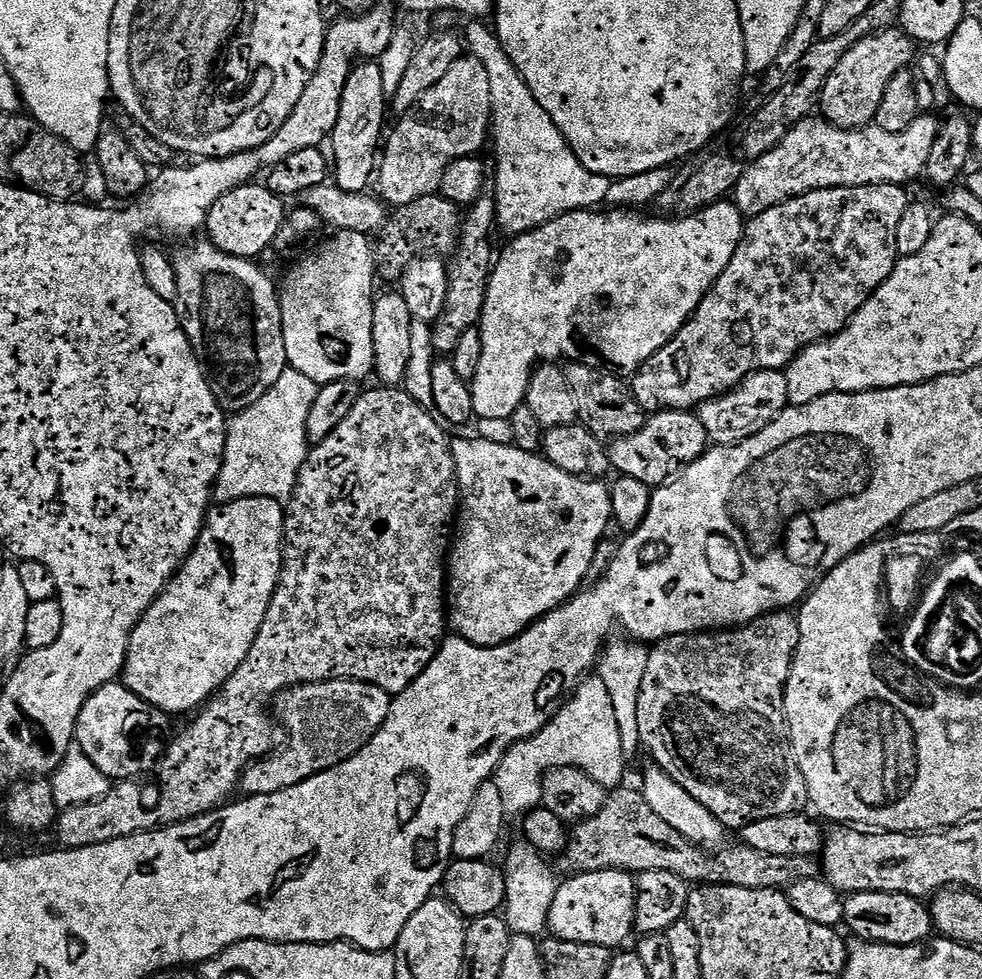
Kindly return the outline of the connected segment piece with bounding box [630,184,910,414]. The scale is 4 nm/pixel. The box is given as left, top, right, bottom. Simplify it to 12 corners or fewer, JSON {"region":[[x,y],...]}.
{"region":[[899,184],[745,223],[631,377],[699,409],[841,332],[896,268]]}

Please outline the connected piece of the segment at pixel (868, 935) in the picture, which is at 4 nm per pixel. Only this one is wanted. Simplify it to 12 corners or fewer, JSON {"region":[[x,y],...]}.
{"region":[[853,892],[843,927],[869,944],[910,946],[933,935],[923,899]]}

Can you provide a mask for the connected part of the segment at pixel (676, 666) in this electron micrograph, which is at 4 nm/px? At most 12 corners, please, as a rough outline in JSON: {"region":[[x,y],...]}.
{"region":[[791,611],[648,653],[638,734],[725,829],[804,812]]}

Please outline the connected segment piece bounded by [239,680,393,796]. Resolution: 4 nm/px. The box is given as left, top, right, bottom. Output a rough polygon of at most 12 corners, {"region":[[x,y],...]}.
{"region":[[367,680],[286,688],[288,745],[240,778],[274,794],[358,754],[393,697]]}

